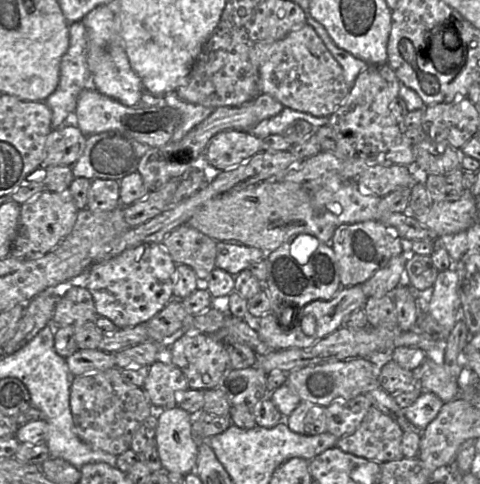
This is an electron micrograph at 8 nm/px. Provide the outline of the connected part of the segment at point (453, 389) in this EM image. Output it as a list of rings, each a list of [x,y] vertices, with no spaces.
[[[428,357],[417,370],[417,381],[423,391],[434,393],[443,403],[460,395],[458,379],[448,373],[444,364],[438,364]]]

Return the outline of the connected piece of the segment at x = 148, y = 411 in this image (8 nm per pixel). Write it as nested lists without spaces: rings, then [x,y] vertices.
[[[117,367],[73,377],[70,406],[78,437],[93,449],[115,456],[130,448],[139,426],[155,411],[143,387],[126,383]]]

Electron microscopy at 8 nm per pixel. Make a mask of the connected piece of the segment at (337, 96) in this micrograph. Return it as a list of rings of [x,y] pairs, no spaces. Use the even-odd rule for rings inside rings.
[[[308,24],[281,40],[255,43],[249,55],[258,72],[260,92],[272,96],[286,108],[315,117],[329,117],[350,92],[341,66]]]

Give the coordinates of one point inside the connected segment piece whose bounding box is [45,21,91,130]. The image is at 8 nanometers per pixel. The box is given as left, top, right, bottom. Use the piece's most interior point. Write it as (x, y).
(74, 77)

